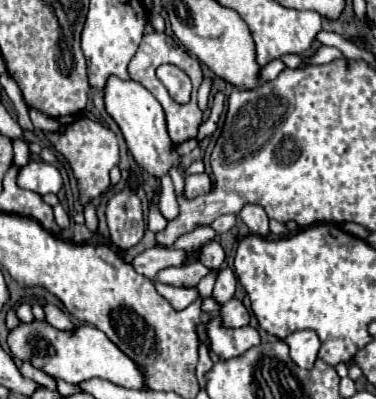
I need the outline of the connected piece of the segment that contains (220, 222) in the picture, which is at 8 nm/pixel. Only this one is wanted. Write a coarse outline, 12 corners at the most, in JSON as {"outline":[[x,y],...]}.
{"outline":[[235,214],[221,215],[211,228],[217,234],[229,231],[236,223]]}

